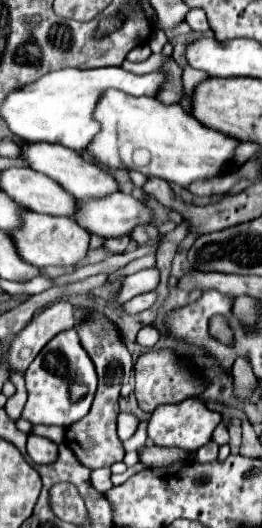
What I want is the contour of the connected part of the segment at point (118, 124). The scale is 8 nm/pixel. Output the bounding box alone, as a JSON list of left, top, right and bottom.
[88,90,236,186]

